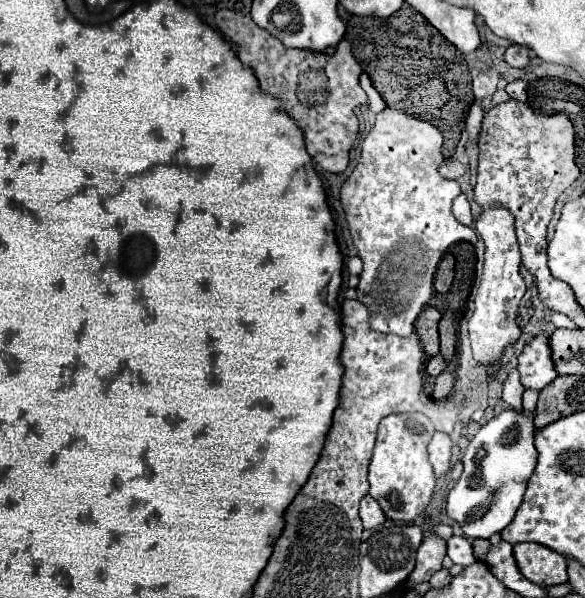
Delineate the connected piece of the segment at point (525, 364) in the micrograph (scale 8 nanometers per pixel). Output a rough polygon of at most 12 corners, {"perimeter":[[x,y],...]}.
{"perimeter":[[537,336],[519,354],[521,384],[543,390],[557,378],[549,340]]}

